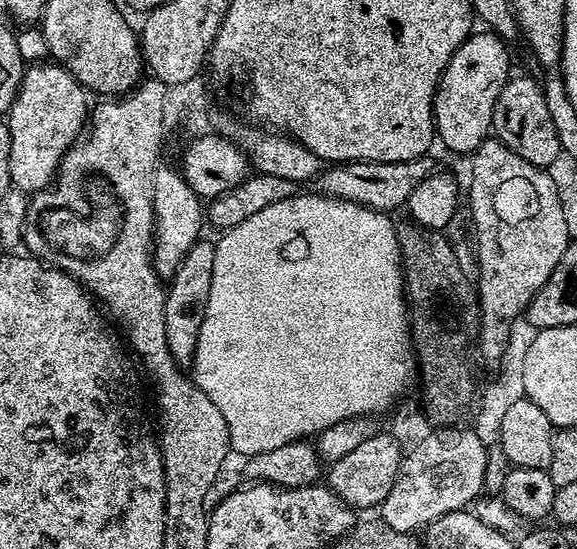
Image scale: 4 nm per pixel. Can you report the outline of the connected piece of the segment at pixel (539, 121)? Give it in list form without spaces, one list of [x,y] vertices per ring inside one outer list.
[[[508,77],[505,88],[501,88],[501,96],[495,105],[494,137],[498,138],[521,156],[521,160],[529,160],[529,164],[551,168],[561,158],[557,128],[553,128],[553,116],[549,116],[549,104],[543,95],[542,85],[531,78]]]

